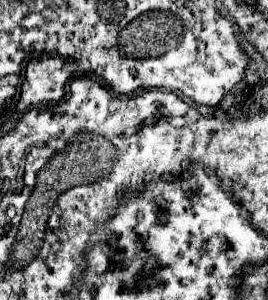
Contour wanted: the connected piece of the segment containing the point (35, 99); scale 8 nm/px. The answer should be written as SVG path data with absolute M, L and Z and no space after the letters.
M60 57L32 59L26 67L26 77L20 85L16 109L24 111L30 105L38 105L42 101L60 101L64 97L66 81L76 73L76 69L70 69L72 63L74 61Z

